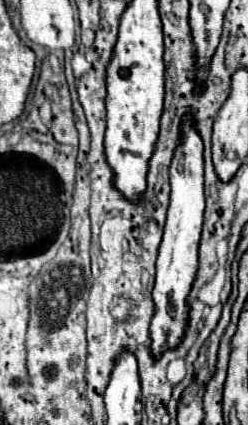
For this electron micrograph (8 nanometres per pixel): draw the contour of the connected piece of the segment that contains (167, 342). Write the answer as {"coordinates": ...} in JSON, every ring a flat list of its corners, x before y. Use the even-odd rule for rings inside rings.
{"coordinates":[[189,112,183,114,181,118,179,146,169,166,169,184,171,184,171,204,167,212,165,234,159,246,157,278,155,278,155,288,153,288,155,316,151,320,151,340,153,340,151,350,155,356,161,356,161,352,175,348,181,342,183,332,187,328,187,312,189,312,187,294,197,274,197,250,199,250,199,236,201,236,203,208,205,208,203,140,195,130,195,118]]}

